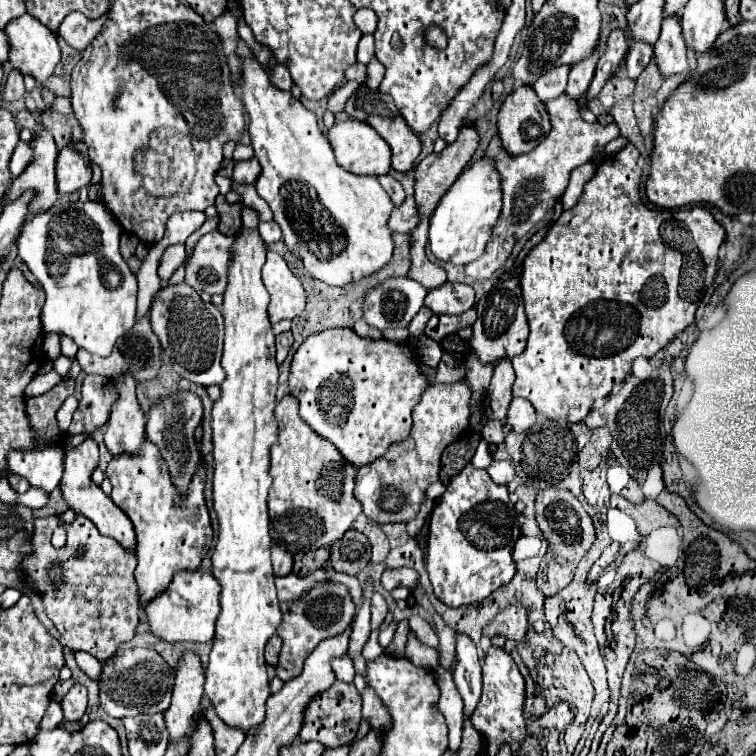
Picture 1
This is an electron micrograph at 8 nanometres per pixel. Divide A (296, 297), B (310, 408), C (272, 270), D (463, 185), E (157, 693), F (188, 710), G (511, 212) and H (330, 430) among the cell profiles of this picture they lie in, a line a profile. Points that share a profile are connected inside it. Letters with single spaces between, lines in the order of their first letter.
A C
B H
D
E
F
G

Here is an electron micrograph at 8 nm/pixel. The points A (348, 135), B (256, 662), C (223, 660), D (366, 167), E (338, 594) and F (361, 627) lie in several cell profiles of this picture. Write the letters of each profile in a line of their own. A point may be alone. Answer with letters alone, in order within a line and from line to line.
A D
B C
E
F

